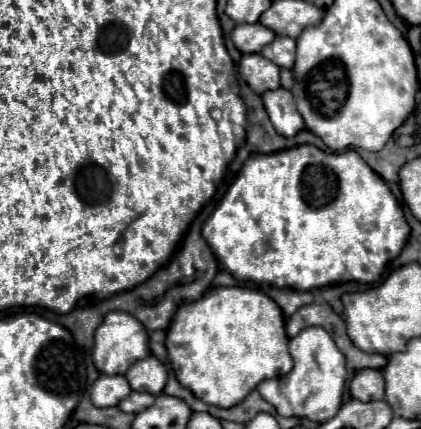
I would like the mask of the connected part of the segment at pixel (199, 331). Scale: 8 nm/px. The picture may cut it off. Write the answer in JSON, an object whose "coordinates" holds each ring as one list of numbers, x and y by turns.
{"coordinates":[[213,287,195,301,183,301,167,329,167,351,179,383,205,403,233,407,263,379,291,371,285,319,279,305,249,287]]}

